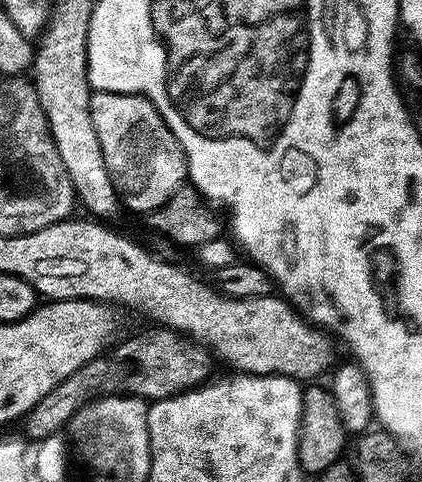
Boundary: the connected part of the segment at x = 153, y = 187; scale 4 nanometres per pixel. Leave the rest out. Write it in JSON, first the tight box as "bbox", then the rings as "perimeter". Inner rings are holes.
{"bbox":[92,92,189,215],"perimeter":[[[93,92],[92,118],[123,204],[134,212],[147,215],[162,208],[189,180],[188,157],[148,98],[134,93]]]}

